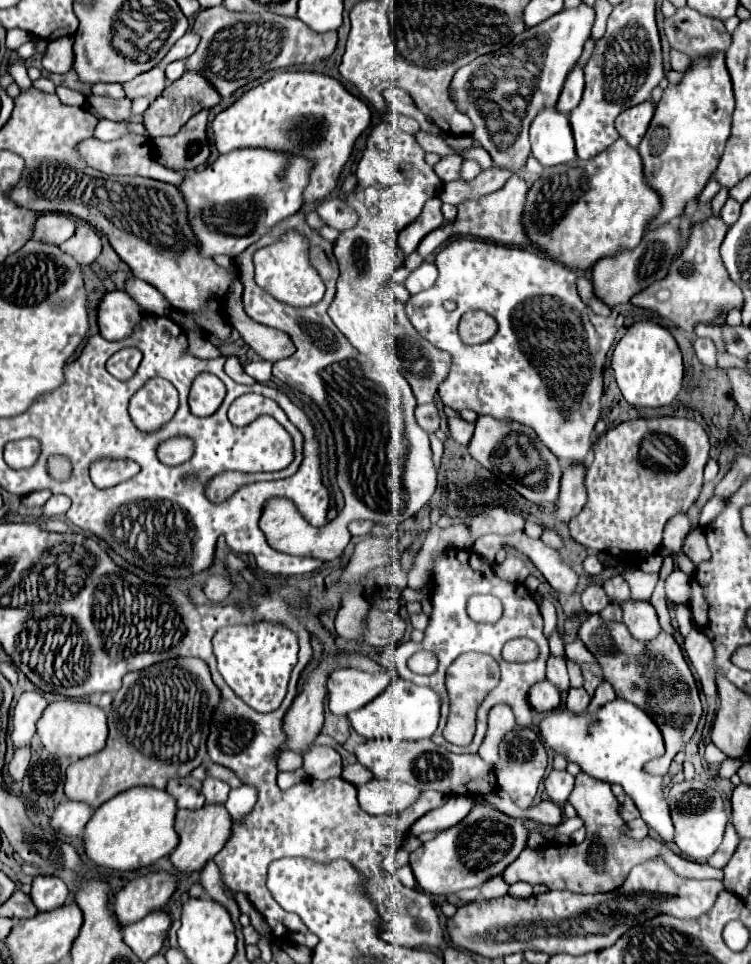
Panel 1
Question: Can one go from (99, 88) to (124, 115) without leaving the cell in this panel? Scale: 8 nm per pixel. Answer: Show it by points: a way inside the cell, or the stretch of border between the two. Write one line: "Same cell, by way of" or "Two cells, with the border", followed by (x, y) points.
Two cells, with the border (91, 94), (113, 97), (114, 99), (125, 98)

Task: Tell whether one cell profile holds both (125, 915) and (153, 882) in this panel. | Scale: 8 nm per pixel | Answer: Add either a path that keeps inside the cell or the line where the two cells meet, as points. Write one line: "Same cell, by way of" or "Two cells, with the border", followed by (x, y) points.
Same cell, by way of (126, 916), (149, 896)

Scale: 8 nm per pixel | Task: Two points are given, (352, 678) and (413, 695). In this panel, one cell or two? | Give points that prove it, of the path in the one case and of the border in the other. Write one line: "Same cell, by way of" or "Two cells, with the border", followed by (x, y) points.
Two cells, with the border (358, 709), (364, 708), (364, 705), (371, 704), (376, 697), (380, 696), (380, 693), (383, 693), (388, 688), (388, 685), (393, 680)

